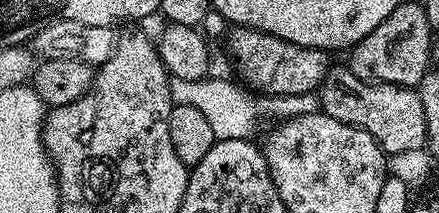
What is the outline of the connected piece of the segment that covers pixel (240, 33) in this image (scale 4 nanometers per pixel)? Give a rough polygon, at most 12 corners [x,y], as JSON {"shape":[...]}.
{"shape":[[233,28],[228,53],[261,94],[316,93],[325,50]]}

